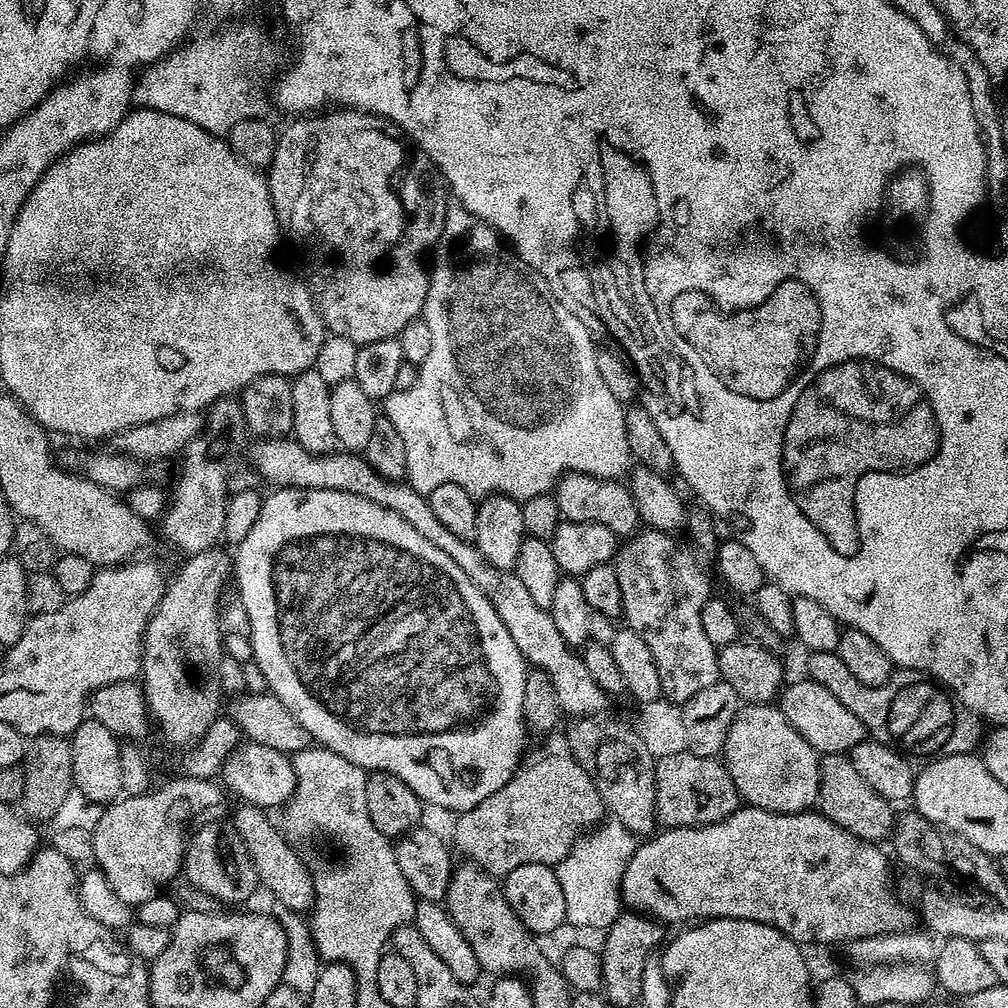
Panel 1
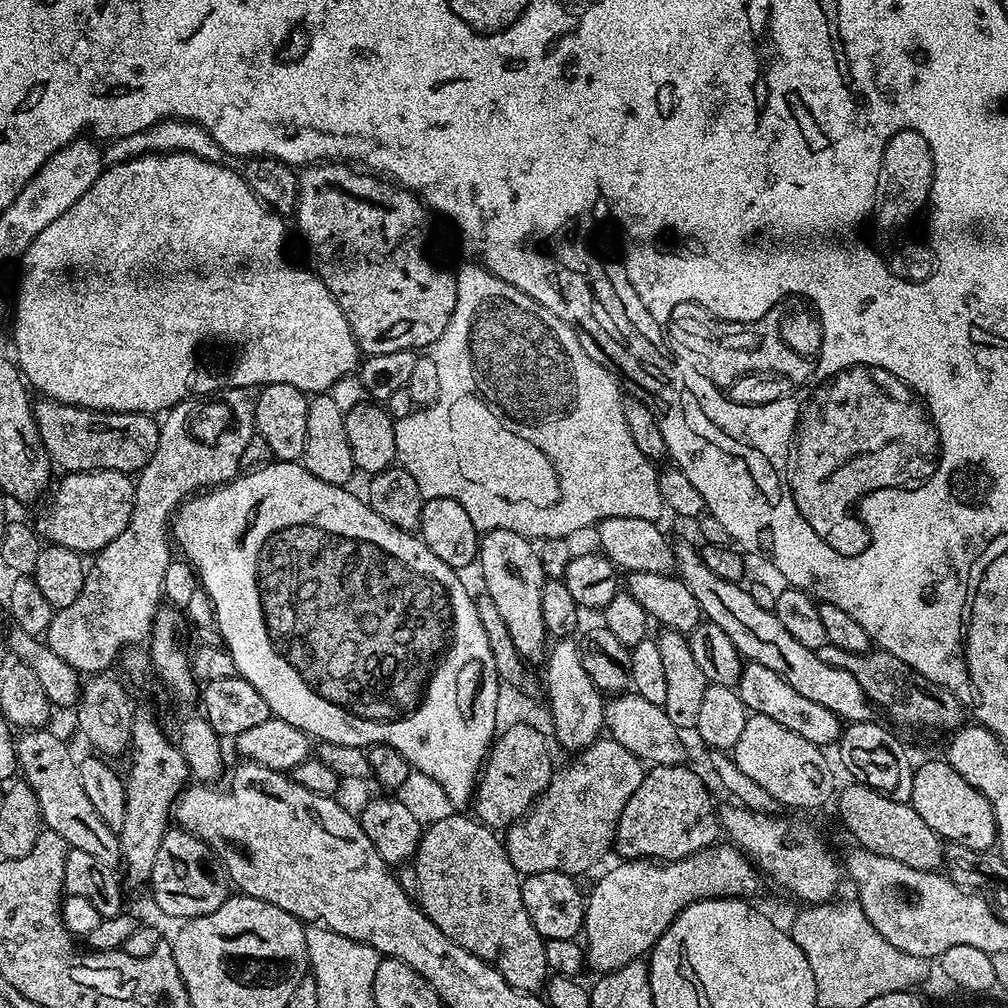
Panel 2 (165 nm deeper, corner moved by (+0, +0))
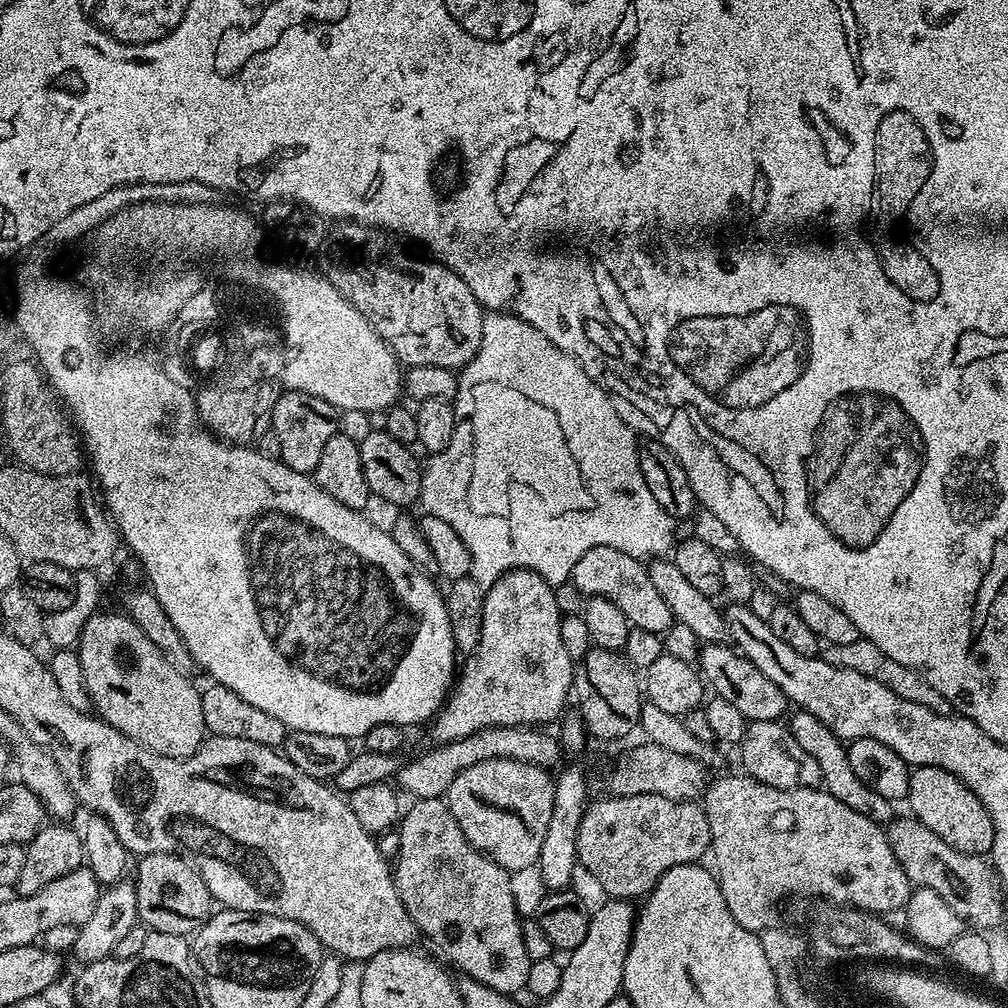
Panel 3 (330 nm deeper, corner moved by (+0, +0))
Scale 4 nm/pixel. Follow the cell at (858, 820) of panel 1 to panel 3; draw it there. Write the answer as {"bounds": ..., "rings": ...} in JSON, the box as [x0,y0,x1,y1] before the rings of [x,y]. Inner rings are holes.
{"bounds":[886,818,1005,930],"rings":[[[915,818],[907,819],[893,819],[887,825],[886,835],[908,881],[916,888],[934,890],[965,925],[976,930],[999,929],[1004,924],[1005,889],[991,863],[985,857],[971,856],[954,850],[954,846],[946,846],[930,826]]]}

